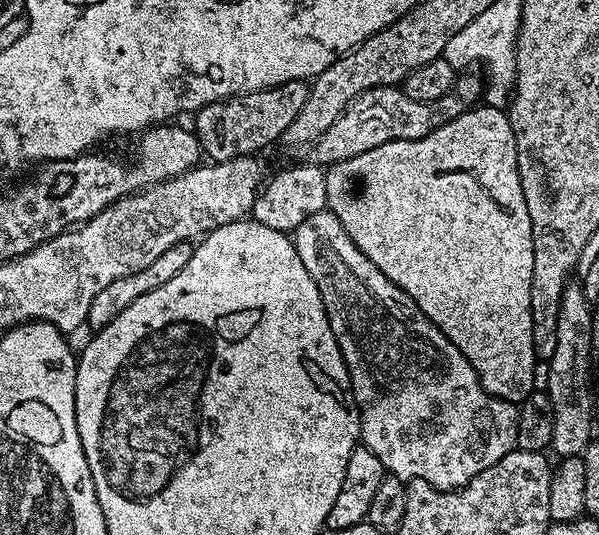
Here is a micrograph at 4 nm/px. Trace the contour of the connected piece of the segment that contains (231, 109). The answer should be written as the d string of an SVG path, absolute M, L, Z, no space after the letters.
M294 79L264 91L254 91L248 95L232 95L220 103L207 103L200 111L194 112L193 130L199 136L199 144L208 160L218 163L239 161L242 155L251 155L271 142L280 140L293 117L301 111L307 100L308 84L302 79Z

